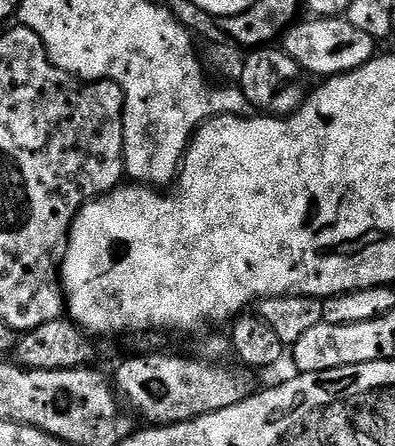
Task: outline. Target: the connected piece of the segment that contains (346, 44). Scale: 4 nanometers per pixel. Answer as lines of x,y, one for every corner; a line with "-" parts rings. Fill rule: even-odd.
316,16
311,20
315,21
300,20
292,24
281,38
283,52
291,56
308,74
316,73
319,79
337,77
340,73
348,73
369,63
376,56
376,38
365,35
365,31
353,27
353,23
342,16

